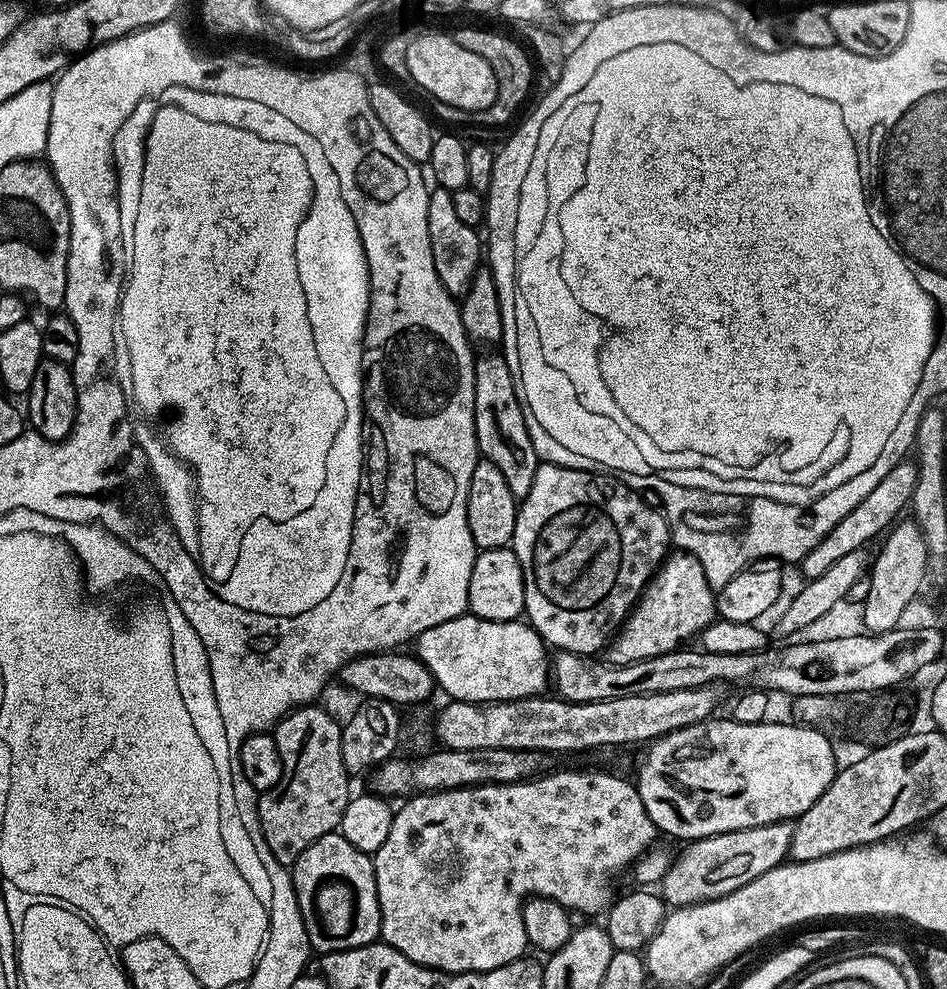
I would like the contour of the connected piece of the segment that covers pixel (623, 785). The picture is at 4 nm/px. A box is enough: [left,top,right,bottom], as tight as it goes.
[372,768,658,972]

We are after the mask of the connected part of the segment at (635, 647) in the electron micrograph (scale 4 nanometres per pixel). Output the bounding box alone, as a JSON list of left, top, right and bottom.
[607,551,717,663]

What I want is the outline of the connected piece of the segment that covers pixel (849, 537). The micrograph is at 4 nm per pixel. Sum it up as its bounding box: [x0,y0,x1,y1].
[798,458,918,579]

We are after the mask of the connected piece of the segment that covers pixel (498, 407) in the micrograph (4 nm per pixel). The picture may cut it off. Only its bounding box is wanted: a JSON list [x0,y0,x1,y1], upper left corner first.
[472,351,542,498]

